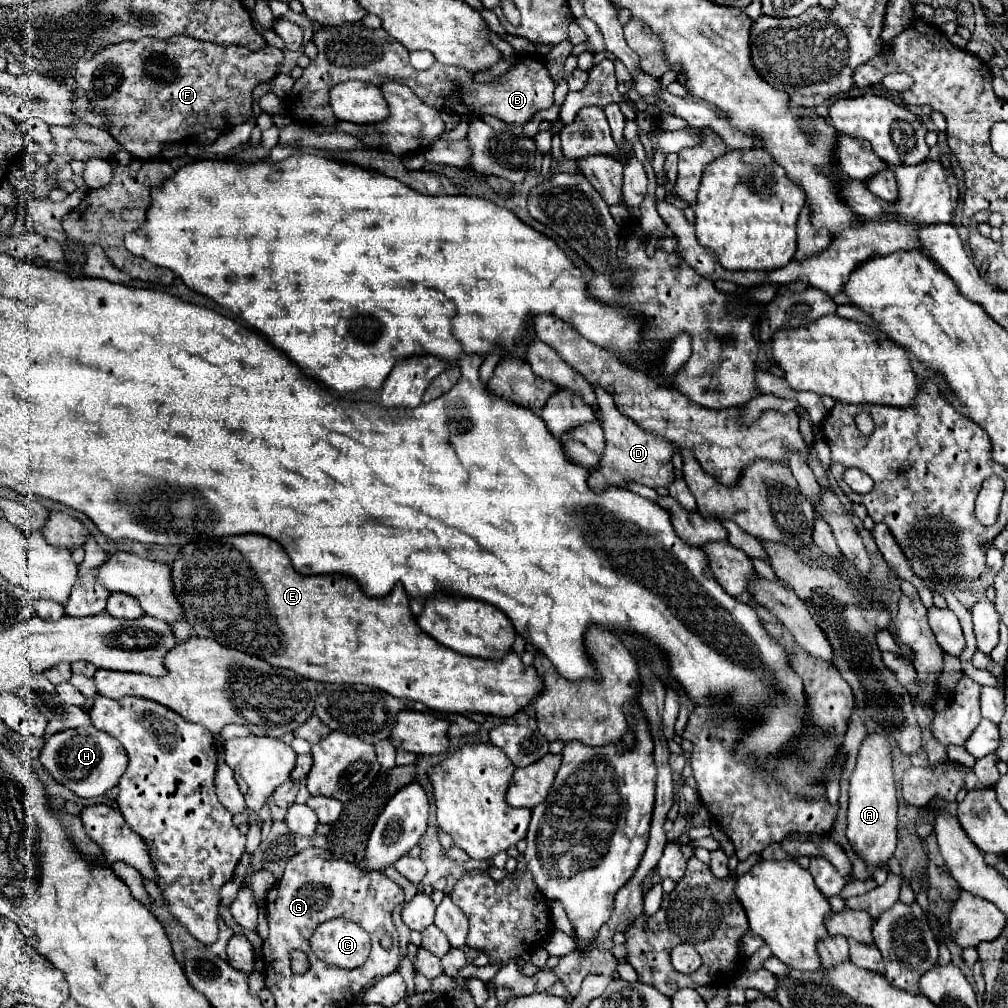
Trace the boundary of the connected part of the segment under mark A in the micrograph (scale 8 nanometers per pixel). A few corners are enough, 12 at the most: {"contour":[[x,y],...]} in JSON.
{"contour":[[866,734],[846,836],[868,868],[896,848],[892,746]]}

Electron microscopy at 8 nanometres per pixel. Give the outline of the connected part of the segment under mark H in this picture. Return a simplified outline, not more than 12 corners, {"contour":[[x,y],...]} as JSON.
{"contour":[[94,726],[52,736],[40,762],[82,798],[114,788],[128,756]]}

